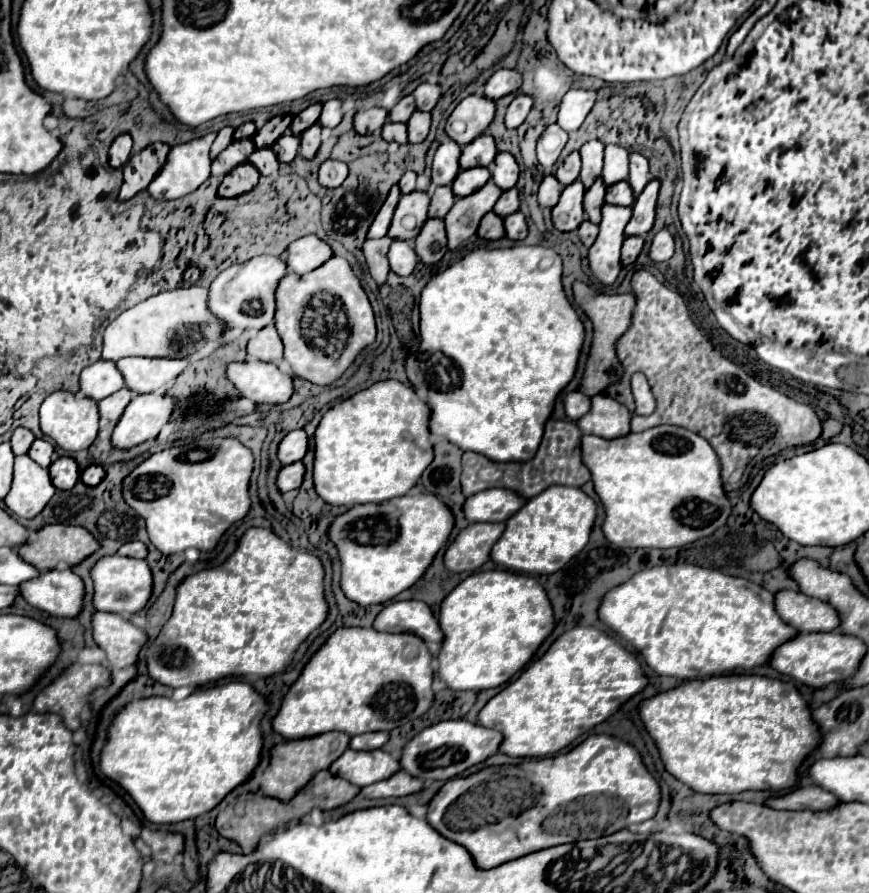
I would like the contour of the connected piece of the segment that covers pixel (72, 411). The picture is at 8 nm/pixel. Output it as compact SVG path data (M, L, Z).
M66 390L54 392L40 406L40 428L62 450L78 452L82 448L90 446L98 434L98 404L92 398L76 396L76 394L66 392Z

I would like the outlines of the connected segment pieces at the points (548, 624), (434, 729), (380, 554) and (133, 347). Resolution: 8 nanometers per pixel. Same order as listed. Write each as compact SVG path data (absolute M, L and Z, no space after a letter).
M486 570L468 576L442 602L444 644L436 674L450 690L488 690L506 684L536 654L554 630L554 612L544 588L526 574Z
M446 720L438 722L426 730L422 730L418 736L414 736L404 752L402 752L402 768L424 780L450 780L464 770L488 760L492 754L498 752L498 746L502 742L502 736L498 730L484 728L480 724L472 724L468 720Z
M430 492L356 506L338 516L330 528L330 540L340 552L344 594L360 606L392 600L422 578L434 556L446 546L452 528L452 510Z
M190 286L160 292L134 308L122 312L104 332L102 360L116 362L124 356L146 356L146 358L190 358L202 350L210 340L216 342L224 334L222 322L208 310L208 288Z

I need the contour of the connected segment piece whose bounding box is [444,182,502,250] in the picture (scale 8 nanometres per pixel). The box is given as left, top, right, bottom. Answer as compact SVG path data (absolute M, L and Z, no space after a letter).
M490 182L490 186L482 186L470 194L470 198L458 198L450 214L446 216L446 232L448 232L448 250L456 250L462 242L472 238L478 232L478 224L484 214L492 212L498 202L502 190Z

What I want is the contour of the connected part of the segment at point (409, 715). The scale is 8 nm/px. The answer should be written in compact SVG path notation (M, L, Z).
M340 628L306 664L302 676L288 690L272 726L286 740L312 738L324 732L346 732L350 736L368 730L394 730L420 718L434 704L432 654L426 642L414 634L382 634L374 628Z

